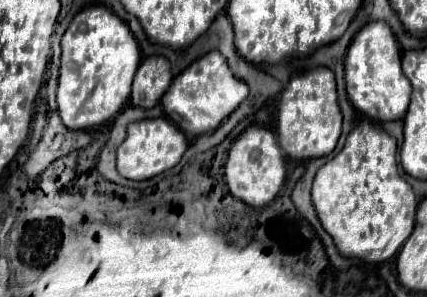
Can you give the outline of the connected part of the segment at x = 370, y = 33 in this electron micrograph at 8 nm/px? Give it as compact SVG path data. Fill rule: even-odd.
M384 21L368 23L352 39L346 53L344 69L346 69L348 99L360 113L380 123L404 117L410 103L410 83L402 75L400 47L396 43L396 37L392 35L392 29Z

